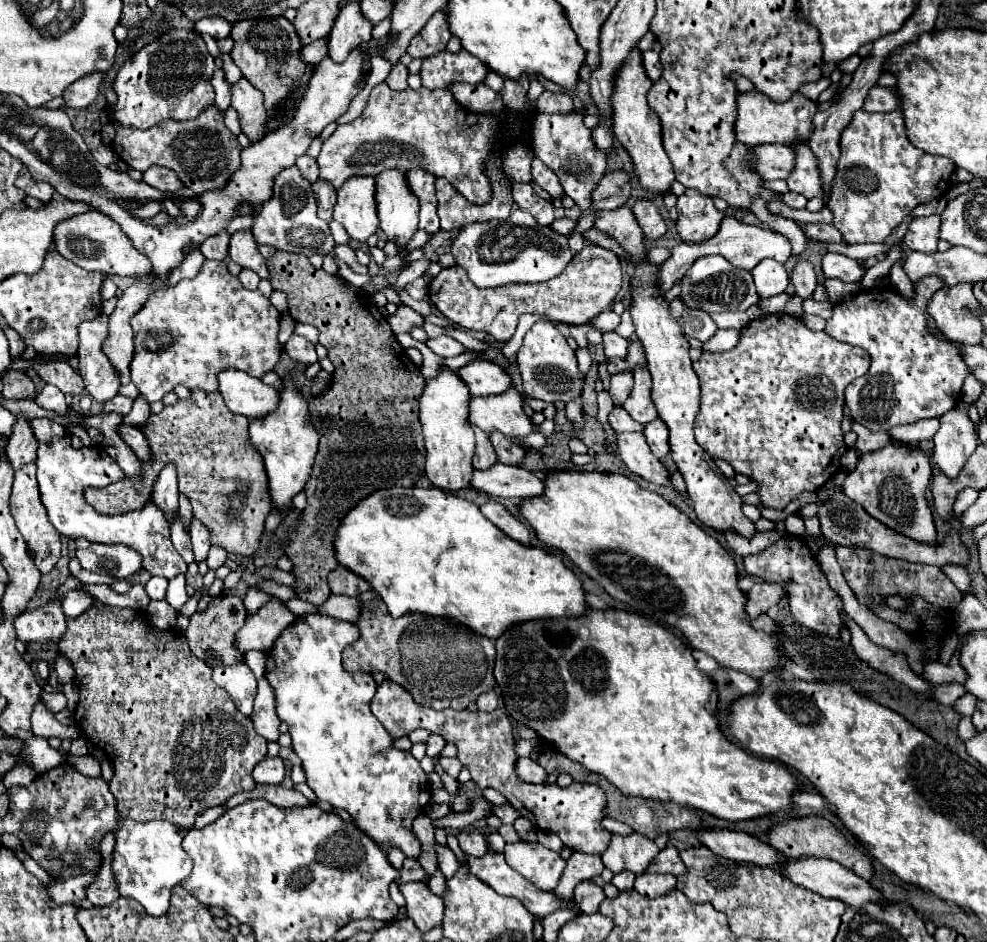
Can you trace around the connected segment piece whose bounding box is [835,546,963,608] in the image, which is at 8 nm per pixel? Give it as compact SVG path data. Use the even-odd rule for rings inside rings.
M837 546L835 552L847 584L855 592L857 600L867 608L871 608L871 604L885 606L885 596L919 596L925 598L925 602L929 604L941 604L941 606L957 606L963 598L963 594L937 566L905 562L899 558L875 554L871 550L845 548L845 546Z

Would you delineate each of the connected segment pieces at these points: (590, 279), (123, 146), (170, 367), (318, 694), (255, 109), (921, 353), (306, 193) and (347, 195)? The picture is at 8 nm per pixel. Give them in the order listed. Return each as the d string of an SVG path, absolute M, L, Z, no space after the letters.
M585 244L581 252L573 256L567 270L557 278L539 284L509 284L489 290L479 290L467 278L459 266L443 268L429 286L431 302L449 318L453 324L469 330L481 330L491 334L497 342L507 342L517 328L517 318L525 312L549 316L561 324L587 324L603 310L607 310L621 288L621 262L619 258L601 246Z
M215 106L201 112L195 120L167 120L153 126L151 130L123 128L119 124L115 124L115 128L117 136L113 148L121 160L125 160L131 168L141 172L145 172L153 164L171 168L173 172L177 172L181 182L195 194L203 194L205 190L221 190L221 186L229 182L229 174L233 174L233 170L241 166L241 144L237 142L237 136L233 136L227 130L223 122L223 112L219 112Z
M205 260L201 272L193 280L181 280L173 288L153 292L149 302L145 302L145 306L133 314L131 328L135 332L131 382L139 388L149 404L161 400L179 384L187 386L189 390L199 388L211 394L217 390L217 374L225 368L243 370L255 378L261 378L275 368L281 354L281 344L277 340L277 308L259 290L245 290L241 282L227 272L227 266L215 260Z
M305 614L289 624L277 636L265 664L267 680L275 692L277 716L289 726L293 750L301 758L307 784L315 792L317 800L347 810L355 818L357 828L367 832L381 848L397 846L405 856L417 858L421 854L421 842L411 832L411 824L429 804L429 778L411 752L393 748L393 738L371 714L371 698L377 690L375 678L371 674L351 674L341 668L341 652L355 640L357 624L325 614Z
M245 78L233 84L231 106L237 110L241 120L241 132L251 140L259 142L269 130L269 112L263 106L263 94L253 88Z
M931 274L915 284L915 304L909 304L891 288L873 288L833 306L833 316L827 320L825 332L835 340L863 348L871 356L869 372L863 378L853 380L845 390L845 406L851 410L853 420L857 420L871 432L889 432L899 424L913 424L921 418L943 416L961 400L961 384L969 370L959 350L949 342L933 338L925 324L925 304L939 288L943 288L943 282Z
M295 166L281 170L281 174L277 174L277 178L273 182L275 182L273 196L269 198L269 202L261 204L261 208L255 216L255 222L251 226L255 242L259 246L267 244L277 250L305 254L305 256L331 252L331 255L335 256L339 276L357 288L364 287L370 281L369 274L354 273L347 264L340 264L340 260L334 252L335 242L331 238L329 226L317 218L317 202L315 202L313 190L311 190L311 182L301 178L301 174Z
M353 176L337 190L333 218L341 222L347 234L357 242L367 242L379 228L375 214L375 178Z

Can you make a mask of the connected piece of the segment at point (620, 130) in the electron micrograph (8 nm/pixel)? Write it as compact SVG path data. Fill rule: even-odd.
M633 50L633 54L629 54L621 72L617 74L617 82L615 82L617 88L615 88L613 98L611 98L613 100L613 126L615 126L617 140L631 156L639 184L649 192L667 194L667 192L671 192L671 184L675 182L675 174L673 174L671 160L667 158L667 154L663 150L659 118L655 116L655 112L647 104L647 92L649 92L651 84L653 82L647 78L643 64L641 64L641 50Z

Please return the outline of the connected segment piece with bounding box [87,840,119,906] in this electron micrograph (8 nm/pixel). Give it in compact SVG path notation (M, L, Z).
M103 840L103 846L101 846L101 854L103 854L103 864L101 864L101 870L97 874L97 880L87 888L87 898L89 902L93 902L93 906L109 906L109 902L113 902L119 892L117 892L117 886L115 886L115 878L111 874L111 868L109 868L109 862L111 862L111 840L107 840L109 844L105 846L105 840Z

